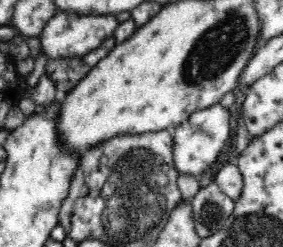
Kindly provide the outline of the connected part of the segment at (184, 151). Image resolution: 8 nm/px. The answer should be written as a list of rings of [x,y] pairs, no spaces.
[[[219,102],[204,110],[196,110],[172,130],[173,136],[173,159],[175,169],[179,174],[192,174],[195,178],[208,172],[208,168],[218,160],[218,156],[224,150],[230,133],[230,113]]]

